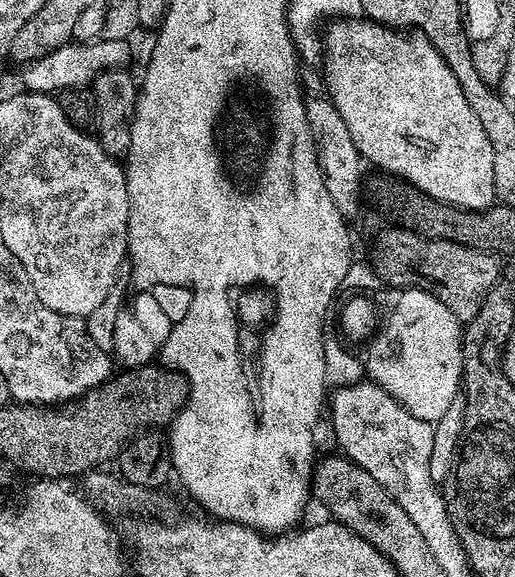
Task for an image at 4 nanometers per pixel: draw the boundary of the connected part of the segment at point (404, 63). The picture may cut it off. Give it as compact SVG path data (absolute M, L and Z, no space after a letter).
M337 19L332 22L328 31L325 31L325 65L327 61L327 89L331 104L337 107L341 119L345 119L345 127L349 127L349 135L353 135L353 143L357 143L359 156L368 166L376 165L395 177L404 177L406 184L412 189L418 189L420 193L437 199L442 205L453 205L457 209L469 209L482 211L496 204L495 184L493 183L493 146L489 143L489 135L481 128L481 119L473 107L465 99L465 91L461 91L461 85L457 83L457 77L445 63L445 59L429 43L427 37L420 33L412 35L407 31L396 31L385 25L378 25L370 19Z

